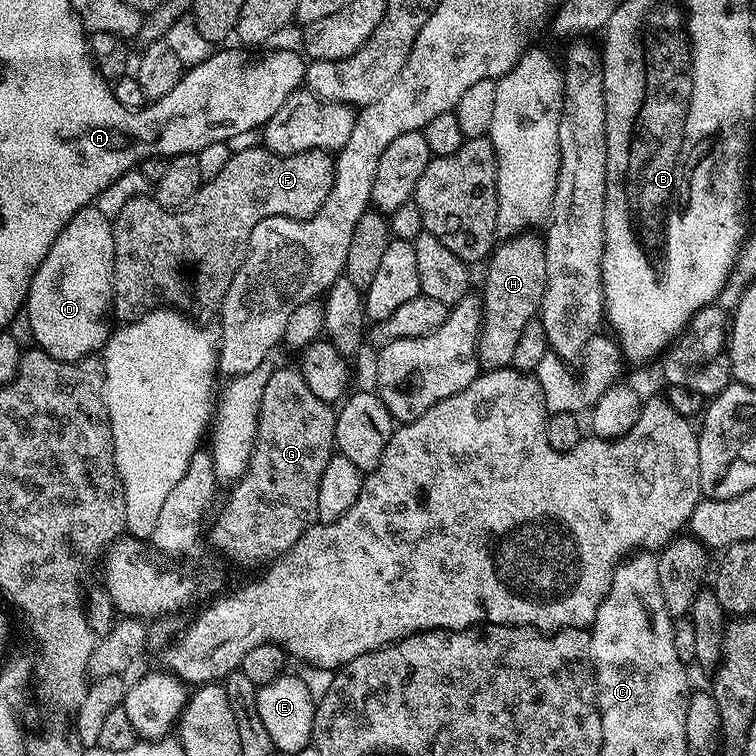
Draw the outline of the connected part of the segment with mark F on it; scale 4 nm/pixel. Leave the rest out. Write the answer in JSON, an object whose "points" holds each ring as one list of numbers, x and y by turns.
{"points":[[257,146,255,148,240,148,236,150,236,153,209,180,207,177,201,183,200,188,194,194,191,204,179,210,163,208,161,204,156,203,155,199,148,194,139,196,138,198,130,198,130,202,126,202,126,206,122,206,122,210,118,210,118,214,112,220,112,233,114,234,112,306,115,319,117,316,117,321,120,322,136,320,139,316,143,316,145,312,161,306,175,306,179,311,187,314,197,322,208,322,211,316,213,319,220,311,220,304,224,300,226,290,230,290,230,282,234,282,234,274,238,274,238,266,242,266,244,255,248,249,248,239,254,230,254,226,258,226,258,222,262,222,262,218,266,218,267,216,289,216,291,220,307,220,308,217,313,216,326,202,335,177,336,162,331,151,315,148,309,152,299,152,298,154,283,156,277,152,271,152,269,148]]}

